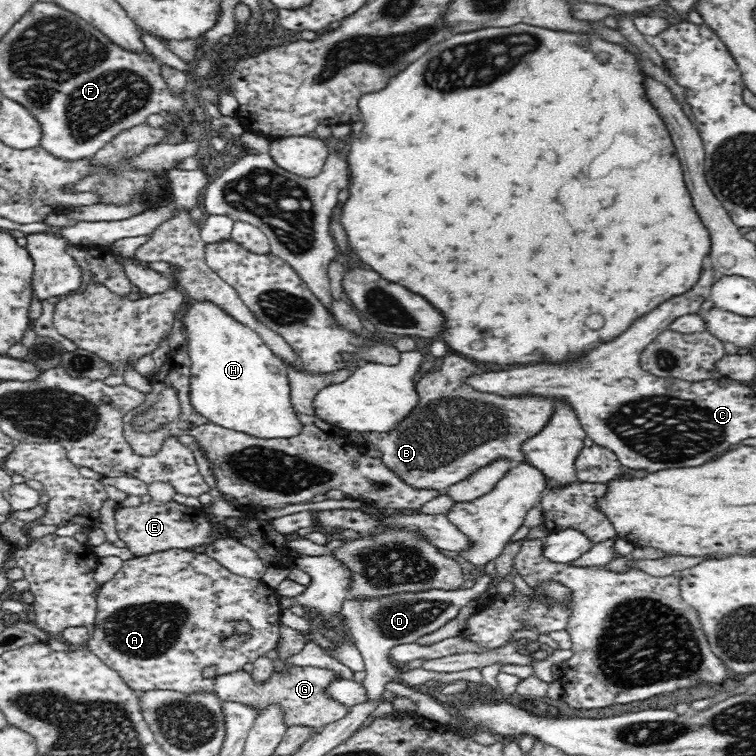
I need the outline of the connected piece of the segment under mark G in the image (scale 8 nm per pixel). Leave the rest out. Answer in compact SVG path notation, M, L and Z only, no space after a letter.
M294 666L288 672L280 674L273 672L272 676L268 678L268 682L262 683L260 686L251 674L240 670L216 677L213 690L221 701L250 704L258 707L258 713L260 709L264 710L270 704L277 704L283 708L283 719L286 726L309 726L315 734L320 732L324 726L344 718L350 712L348 705L338 703L325 692L325 689L338 678L340 677L334 670L314 666Z

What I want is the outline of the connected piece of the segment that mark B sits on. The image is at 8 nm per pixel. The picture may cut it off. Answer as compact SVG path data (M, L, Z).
M446 354L441 367L429 372L419 373L415 378L418 406L398 422L396 430L390 432L365 433L366 442L376 444L382 451L382 462L402 482L412 488L438 490L443 492L454 483L468 478L475 470L489 465L497 458L506 457L516 462L525 461L521 444L538 434L550 420L555 401L550 397L520 395L517 397L500 396L480 392L466 383L466 376L498 370L492 365L478 363L458 354Z

